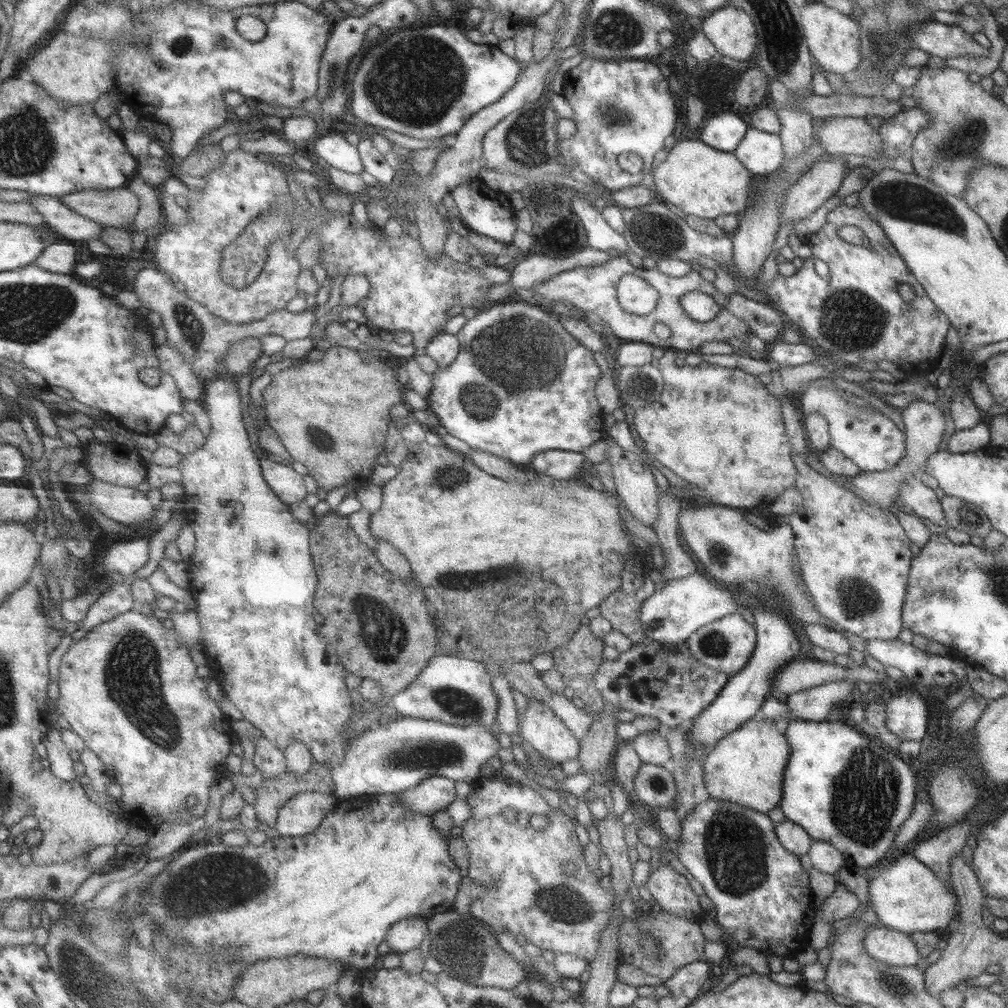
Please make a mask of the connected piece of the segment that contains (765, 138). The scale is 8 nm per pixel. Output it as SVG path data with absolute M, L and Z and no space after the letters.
M748 127L733 153L758 178L778 172L784 163L779 134L770 134L754 127Z

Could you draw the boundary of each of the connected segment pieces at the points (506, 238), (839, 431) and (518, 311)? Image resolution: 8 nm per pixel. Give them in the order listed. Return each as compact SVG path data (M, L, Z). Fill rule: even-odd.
M477 178L471 183L460 185L452 194L461 211L462 219L471 231L495 238L498 242L514 242L514 236L519 229L516 224L516 209L512 207L508 193L493 190L482 178Z
M812 385L808 387L808 390L804 394L798 396L798 399L802 403L804 416L812 415L812 413L818 413L818 415L824 416L824 419L828 421L828 425L830 426L831 447L844 454L847 458L850 458L862 471L884 472L884 470L890 470L902 460L902 456L905 456L906 444L904 432L888 416L882 414L882 412L870 412L866 408L854 406L840 392L830 390L830 387L824 386Z
M510 301L509 303L499 304L492 308L480 312L479 315L472 315L467 325L462 329L460 334L461 343L463 344L462 352L457 361L451 367L440 369L435 372L434 392L426 400L429 403L429 409L437 415L441 425L447 431L465 441L471 448L485 450L494 455L506 458L518 466L534 463L536 457L547 450L571 450L584 453L586 448L592 446L604 438L602 434L602 410L598 400L596 400L596 385L600 382L602 372L601 368L594 362L594 354L589 348L582 346L580 340L576 338L561 322L557 313L544 312L540 303L533 304L526 301Z

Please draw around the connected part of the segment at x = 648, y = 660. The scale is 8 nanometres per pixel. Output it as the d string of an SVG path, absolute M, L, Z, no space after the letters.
M642 640L632 649L621 652L616 660L605 660L594 672L594 685L599 688L605 706L617 706L621 710L630 710L635 716L650 716L660 722L663 729L688 725L710 705L724 688L732 675L713 670L702 664L691 653L686 642L678 644L660 644L656 641Z

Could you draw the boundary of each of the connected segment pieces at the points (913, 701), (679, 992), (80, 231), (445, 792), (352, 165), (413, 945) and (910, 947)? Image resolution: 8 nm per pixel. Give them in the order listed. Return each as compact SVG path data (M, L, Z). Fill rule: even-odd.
M894 688L892 697L885 705L883 730L896 734L901 741L921 741L926 736L929 712L926 701L917 691L901 694Z
M698 960L679 968L674 975L664 980L663 985L672 992L673 998L686 996L693 1001L701 994L700 987L708 978L711 978L712 965L703 960Z
M36 195L36 198L32 198L29 202L34 205L34 207L46 217L47 222L66 237L68 241L100 240L101 234L105 231L105 228L108 227L74 211L61 200L61 197Z
M442 775L431 776L415 789L399 793L399 800L418 814L435 815L460 800L457 782Z
M332 132L328 136L319 136L311 145L321 158L336 168L354 174L362 174L365 170L359 145L354 146L352 142L348 142L344 134Z
M413 917L394 925L387 938L392 952L404 954L420 948L428 936L429 921L429 918Z
M874 924L864 936L866 953L890 966L914 966L923 959L911 936Z

